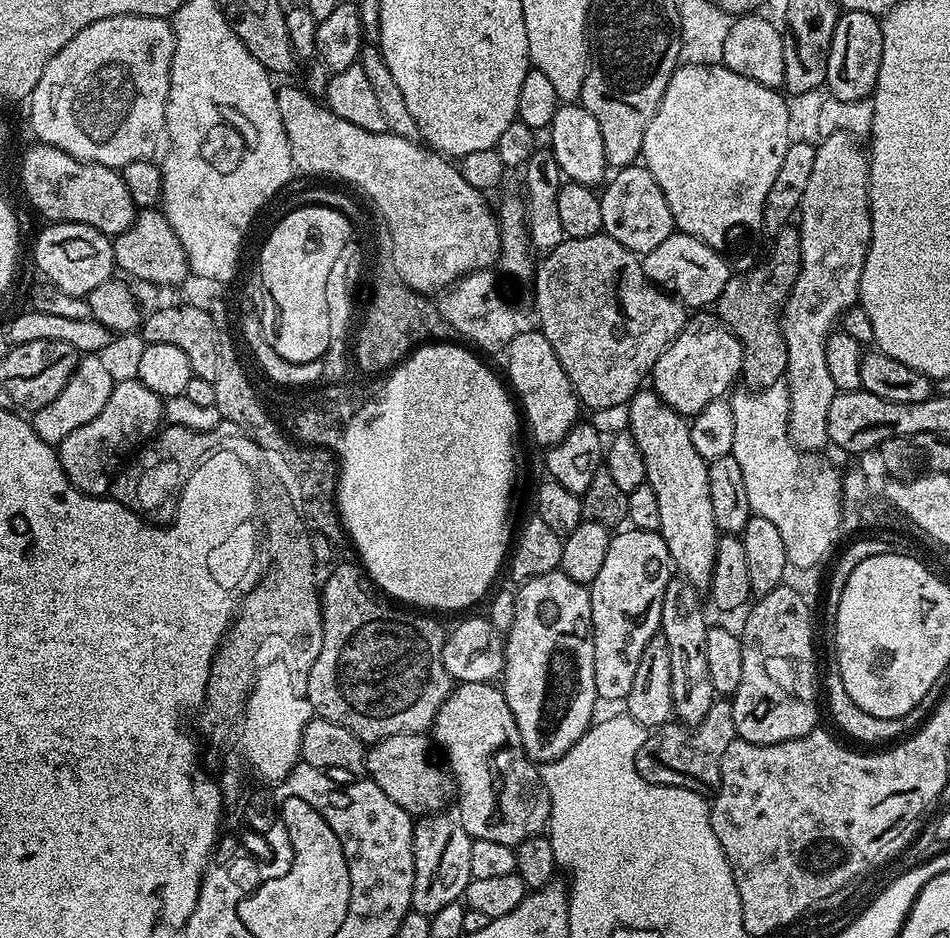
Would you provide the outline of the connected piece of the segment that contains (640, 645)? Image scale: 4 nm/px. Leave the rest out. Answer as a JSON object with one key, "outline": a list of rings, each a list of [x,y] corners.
{"outline":[[[629,527],[628,532],[617,531],[610,542],[610,550],[606,550],[606,559],[602,561],[602,567],[598,569],[598,578],[590,586],[590,614],[592,615],[592,637],[594,638],[594,686],[597,697],[604,700],[627,701],[630,694],[630,686],[634,686],[634,674],[638,671],[638,662],[642,662],[642,650],[660,632],[660,619],[662,618],[662,602],[666,598],[666,586],[674,578],[674,561],[666,542],[660,537],[659,531],[647,532],[641,528]]]}

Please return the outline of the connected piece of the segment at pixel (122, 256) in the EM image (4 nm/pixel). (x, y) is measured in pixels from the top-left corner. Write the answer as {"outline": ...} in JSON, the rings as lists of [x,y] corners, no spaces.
{"outline":[[[160,210],[137,211],[133,224],[121,236],[115,237],[112,259],[119,271],[121,268],[129,272],[124,273],[129,277],[137,276],[148,284],[180,284],[190,276],[186,250],[182,250],[182,242],[178,242],[170,222]]]}

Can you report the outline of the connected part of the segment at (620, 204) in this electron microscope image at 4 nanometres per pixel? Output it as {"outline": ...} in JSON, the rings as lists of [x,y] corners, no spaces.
{"outline":[[[637,162],[619,169],[603,185],[599,197],[603,235],[614,238],[614,242],[618,242],[626,250],[637,254],[654,250],[654,246],[666,242],[666,238],[670,238],[676,228],[670,206],[666,202],[666,194],[662,194],[658,182],[654,182],[654,174],[650,174],[643,163]]]}

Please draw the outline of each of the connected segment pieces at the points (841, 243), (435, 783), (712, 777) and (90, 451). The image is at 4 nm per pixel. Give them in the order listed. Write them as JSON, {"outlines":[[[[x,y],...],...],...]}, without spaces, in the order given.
{"outlines":[[[[848,132],[830,134],[816,144],[814,170],[806,185],[806,194],[802,194],[798,213],[800,269],[784,301],[780,329],[788,359],[788,433],[805,454],[819,453],[819,448],[829,443],[826,418],[838,390],[834,378],[830,378],[830,366],[826,366],[826,346],[845,310],[857,307],[862,270],[872,241],[872,201],[868,199],[870,156],[865,149],[864,152],[860,149],[860,144],[861,141]]],[[[407,732],[406,734],[394,734],[385,740],[377,740],[366,752],[367,779],[373,780],[382,790],[382,794],[386,794],[386,798],[390,798],[390,802],[398,802],[398,806],[402,806],[402,810],[406,810],[413,818],[443,813],[447,809],[444,807],[451,800],[453,803],[454,800],[453,777],[443,767],[440,769],[432,761],[432,756],[428,753],[428,744],[430,745],[430,740],[427,735]]],[[[713,699],[706,718],[702,718],[699,724],[685,726],[680,722],[669,722],[655,733],[654,739],[648,739],[636,752],[638,774],[642,774],[646,782],[657,783],[657,760],[660,764],[668,764],[667,783],[678,788],[715,790],[720,787],[720,756],[726,754],[726,746],[730,746],[734,739],[737,735],[731,699]]],[[[129,378],[121,382],[113,383],[110,402],[102,406],[101,412],[90,418],[86,426],[78,426],[74,434],[70,434],[58,445],[60,465],[70,478],[70,482],[78,490],[82,490],[87,496],[107,497],[112,487],[112,481],[122,465],[141,447],[142,442],[156,435],[165,419],[165,401],[154,390],[150,390],[138,379]]]]}

